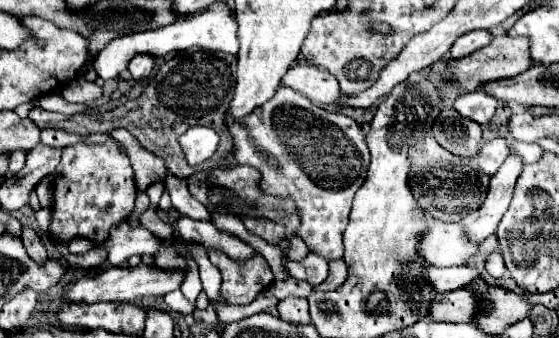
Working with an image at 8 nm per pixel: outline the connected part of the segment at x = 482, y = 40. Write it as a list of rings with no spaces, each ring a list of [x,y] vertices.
[[[471,30],[471,32],[467,32],[467,34],[463,34],[463,36],[459,36],[455,40],[455,44],[451,46],[449,54],[451,54],[451,58],[469,56],[471,52],[483,48],[483,44],[489,44],[491,38],[493,36],[487,30]]]

